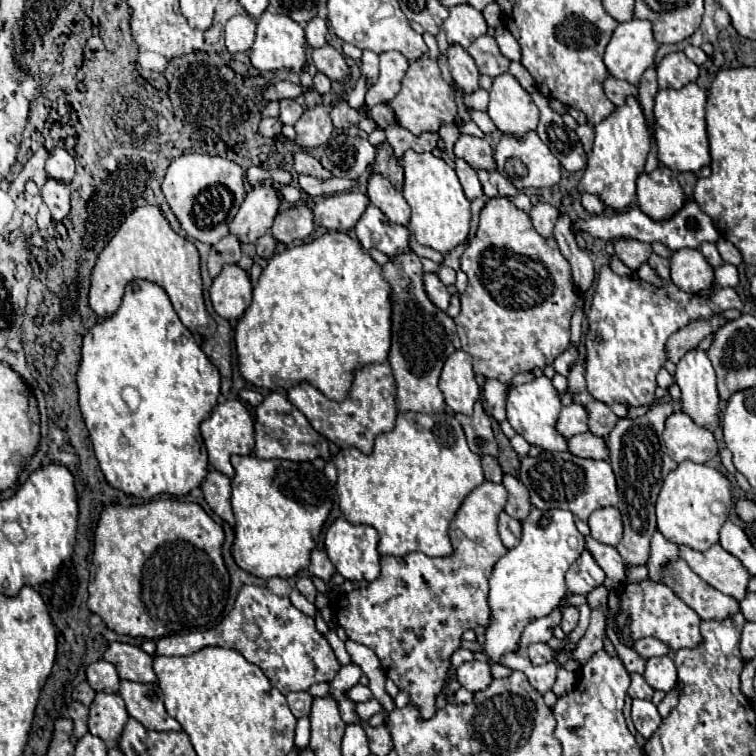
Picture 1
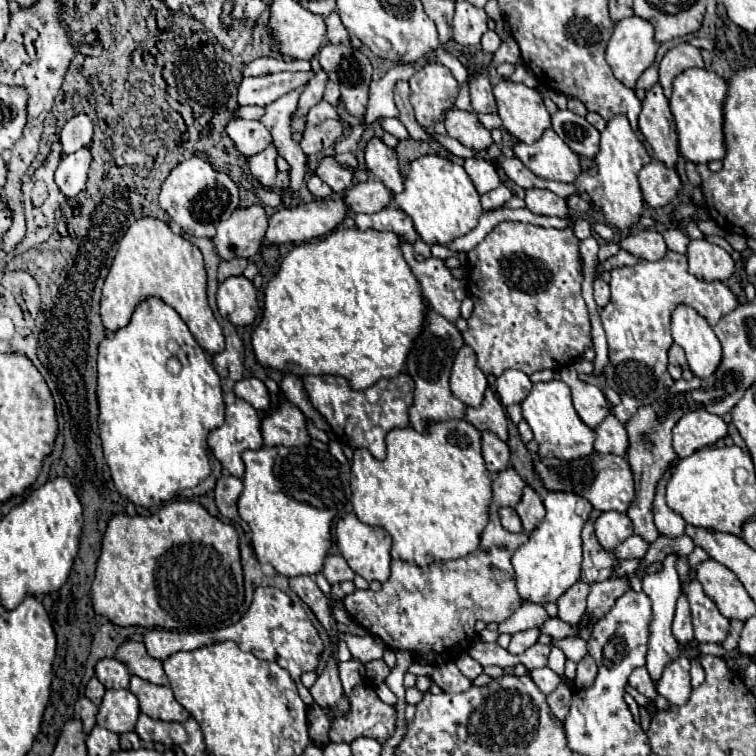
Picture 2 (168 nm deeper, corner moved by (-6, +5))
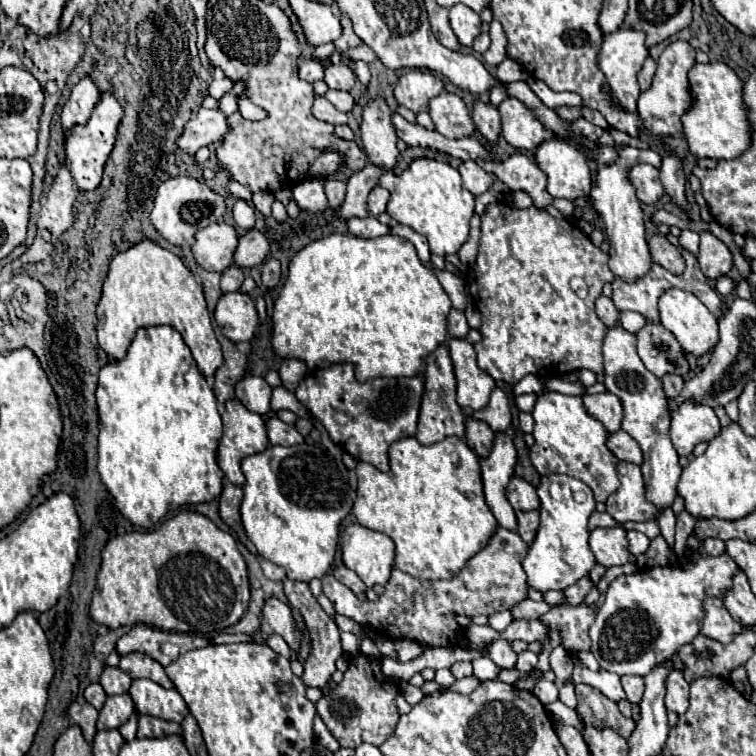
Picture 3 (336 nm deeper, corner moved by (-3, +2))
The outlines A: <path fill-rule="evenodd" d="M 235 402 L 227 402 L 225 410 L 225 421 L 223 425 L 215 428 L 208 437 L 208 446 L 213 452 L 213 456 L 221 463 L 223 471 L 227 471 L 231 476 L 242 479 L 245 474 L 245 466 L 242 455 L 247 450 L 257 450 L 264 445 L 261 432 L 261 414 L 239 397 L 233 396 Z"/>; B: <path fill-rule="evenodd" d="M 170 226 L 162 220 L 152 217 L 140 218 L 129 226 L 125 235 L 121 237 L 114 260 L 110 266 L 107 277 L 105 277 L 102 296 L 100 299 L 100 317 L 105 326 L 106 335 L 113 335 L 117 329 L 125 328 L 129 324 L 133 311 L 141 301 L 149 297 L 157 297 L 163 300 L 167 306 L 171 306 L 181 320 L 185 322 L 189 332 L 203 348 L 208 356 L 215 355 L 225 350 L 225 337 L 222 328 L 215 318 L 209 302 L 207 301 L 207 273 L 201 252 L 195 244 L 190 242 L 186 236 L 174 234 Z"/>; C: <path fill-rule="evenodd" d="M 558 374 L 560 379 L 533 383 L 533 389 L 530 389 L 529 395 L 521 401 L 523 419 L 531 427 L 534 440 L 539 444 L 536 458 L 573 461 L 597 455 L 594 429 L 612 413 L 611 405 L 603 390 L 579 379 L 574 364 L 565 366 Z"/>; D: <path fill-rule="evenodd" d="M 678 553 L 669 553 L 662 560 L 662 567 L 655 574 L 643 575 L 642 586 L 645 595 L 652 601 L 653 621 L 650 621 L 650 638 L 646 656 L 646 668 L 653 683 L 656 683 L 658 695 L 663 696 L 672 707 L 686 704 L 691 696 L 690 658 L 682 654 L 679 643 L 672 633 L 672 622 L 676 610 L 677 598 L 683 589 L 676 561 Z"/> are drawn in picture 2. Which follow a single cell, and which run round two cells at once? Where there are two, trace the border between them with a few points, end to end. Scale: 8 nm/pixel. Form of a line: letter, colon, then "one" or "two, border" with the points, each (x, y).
A: one
B: one
C: two, border (559, 379), (562, 379), (569, 386), (571, 401), (576, 413), (593, 429)
D: two, border (682, 655), (672, 660), (662, 670), (656, 683)

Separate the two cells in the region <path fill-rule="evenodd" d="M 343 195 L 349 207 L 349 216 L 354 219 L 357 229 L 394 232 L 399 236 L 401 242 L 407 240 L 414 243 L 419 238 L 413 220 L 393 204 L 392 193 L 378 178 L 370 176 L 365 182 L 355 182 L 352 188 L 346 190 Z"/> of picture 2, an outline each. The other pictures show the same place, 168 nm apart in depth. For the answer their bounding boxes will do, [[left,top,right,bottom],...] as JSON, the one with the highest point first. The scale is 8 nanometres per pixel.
[[343,176,393,217],[352,204,419,243]]

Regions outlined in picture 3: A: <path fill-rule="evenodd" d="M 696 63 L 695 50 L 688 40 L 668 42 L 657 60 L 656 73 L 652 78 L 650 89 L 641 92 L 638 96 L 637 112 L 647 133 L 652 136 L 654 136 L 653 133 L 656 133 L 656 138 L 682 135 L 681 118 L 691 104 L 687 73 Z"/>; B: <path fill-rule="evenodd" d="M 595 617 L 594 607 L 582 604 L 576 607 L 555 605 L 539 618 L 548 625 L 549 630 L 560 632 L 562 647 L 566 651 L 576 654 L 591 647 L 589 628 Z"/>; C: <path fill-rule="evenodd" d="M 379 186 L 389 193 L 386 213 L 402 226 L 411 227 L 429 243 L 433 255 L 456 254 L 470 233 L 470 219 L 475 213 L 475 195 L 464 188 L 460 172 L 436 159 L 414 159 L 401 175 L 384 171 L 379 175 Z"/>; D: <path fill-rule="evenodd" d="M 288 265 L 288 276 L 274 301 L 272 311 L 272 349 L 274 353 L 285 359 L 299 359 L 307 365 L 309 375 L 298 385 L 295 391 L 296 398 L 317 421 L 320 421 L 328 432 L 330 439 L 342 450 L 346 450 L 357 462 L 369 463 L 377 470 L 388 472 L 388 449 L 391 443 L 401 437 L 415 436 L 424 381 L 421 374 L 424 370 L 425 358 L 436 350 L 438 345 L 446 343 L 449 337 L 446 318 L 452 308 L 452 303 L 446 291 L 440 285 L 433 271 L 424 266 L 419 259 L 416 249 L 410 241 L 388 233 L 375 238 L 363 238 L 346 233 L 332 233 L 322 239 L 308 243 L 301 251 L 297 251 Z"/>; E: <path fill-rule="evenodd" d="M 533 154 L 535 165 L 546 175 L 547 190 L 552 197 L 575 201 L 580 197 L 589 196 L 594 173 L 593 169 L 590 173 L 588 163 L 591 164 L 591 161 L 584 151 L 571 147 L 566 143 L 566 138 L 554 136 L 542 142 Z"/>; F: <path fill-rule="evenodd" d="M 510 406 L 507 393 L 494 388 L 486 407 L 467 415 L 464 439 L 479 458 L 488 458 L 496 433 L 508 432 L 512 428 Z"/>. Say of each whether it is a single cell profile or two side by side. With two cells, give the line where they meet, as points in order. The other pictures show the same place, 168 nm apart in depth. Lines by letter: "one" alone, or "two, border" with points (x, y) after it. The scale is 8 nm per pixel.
A: one
B: one
C: one
D: two, border (309, 372), (330, 364), (348, 362), (360, 382), (382, 376), (420, 375)
E: one
F: two, border (469, 414), (472, 418), (485, 422), (495, 433)

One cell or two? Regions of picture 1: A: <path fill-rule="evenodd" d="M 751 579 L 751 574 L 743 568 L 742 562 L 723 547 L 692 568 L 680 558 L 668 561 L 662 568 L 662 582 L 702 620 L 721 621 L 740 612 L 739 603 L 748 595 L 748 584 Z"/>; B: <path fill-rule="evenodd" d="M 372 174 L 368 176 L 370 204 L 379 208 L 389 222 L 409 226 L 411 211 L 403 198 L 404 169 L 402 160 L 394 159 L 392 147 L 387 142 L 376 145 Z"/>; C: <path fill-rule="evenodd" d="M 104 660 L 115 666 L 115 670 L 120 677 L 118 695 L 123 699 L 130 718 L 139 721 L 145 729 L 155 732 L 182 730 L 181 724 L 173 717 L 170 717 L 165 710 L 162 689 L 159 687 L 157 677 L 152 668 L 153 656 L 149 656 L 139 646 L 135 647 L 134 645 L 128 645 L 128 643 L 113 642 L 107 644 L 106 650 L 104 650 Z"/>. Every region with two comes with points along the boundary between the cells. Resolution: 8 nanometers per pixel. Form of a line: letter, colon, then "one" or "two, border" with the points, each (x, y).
A: two, border (690, 569), (701, 579), (739, 601)
B: two, border (372, 174), (377, 173), (384, 176), (401, 192)
C: two, border (120, 680), (139, 682), (157, 682)

